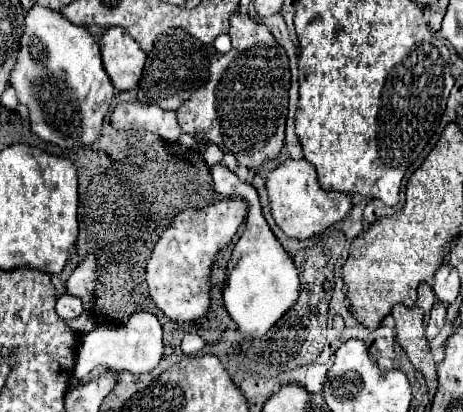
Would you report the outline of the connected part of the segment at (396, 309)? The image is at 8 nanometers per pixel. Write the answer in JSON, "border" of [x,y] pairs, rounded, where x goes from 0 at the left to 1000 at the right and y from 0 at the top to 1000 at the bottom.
{"border":[[[905,689],[905,723],[896,743],[879,748],[870,738],[853,738],[844,757],[844,767],[853,772],[857,825],[866,845],[879,854],[892,888],[914,903],[931,956],[944,947],[944,883],[935,879],[931,850],[922,840],[918,791],[940,733],[944,723],[935,714],[935,699],[927,689]]]}

